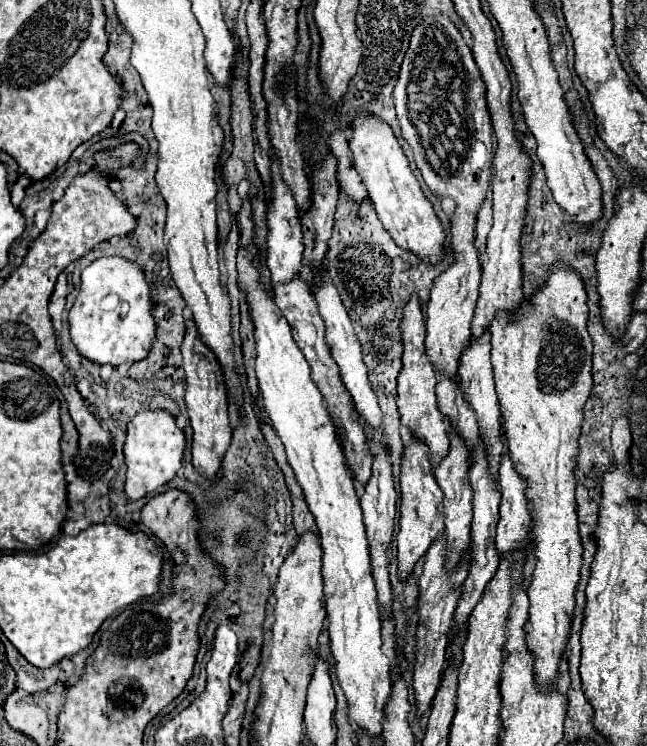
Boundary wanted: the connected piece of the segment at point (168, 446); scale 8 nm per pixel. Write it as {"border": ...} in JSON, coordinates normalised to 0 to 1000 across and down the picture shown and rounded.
{"border":[[[219,550],[219,552],[213,552],[198,568],[198,587],[192,595],[195,625],[198,625],[198,630],[195,630],[195,665],[198,665],[198,670],[207,673],[207,670],[238,660],[250,649],[260,649],[281,627],[284,603],[287,603],[287,582],[284,582],[284,576],[278,576],[272,571],[272,560],[263,552],[257,552],[257,550]]]}

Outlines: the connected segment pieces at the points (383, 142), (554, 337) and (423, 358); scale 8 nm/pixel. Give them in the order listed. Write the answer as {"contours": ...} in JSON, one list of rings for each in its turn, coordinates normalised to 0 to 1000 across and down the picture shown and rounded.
{"contours":[[[[553,150],[541,174],[544,174],[544,185],[538,193],[544,201],[547,228],[556,233],[560,247],[566,249],[569,263],[594,306],[603,311],[603,316],[615,330],[640,338],[655,351],[671,351],[671,354],[680,351],[683,324],[686,324],[683,300],[671,287],[662,265],[652,260],[649,247],[634,228],[631,212],[618,198],[618,190],[606,169],[590,158],[578,155],[575,150]]],[[[862,349],[847,359],[844,378],[819,397],[819,402],[807,402],[801,421],[788,421],[785,416],[770,416],[760,434],[760,491],[767,525],[773,534],[776,568],[782,568],[782,584],[788,590],[788,611],[801,630],[816,641],[813,665],[819,665],[819,689],[828,697],[825,727],[832,756],[825,764],[825,777],[819,783],[819,826],[813,834],[813,847],[819,858],[819,871],[825,874],[832,895],[832,917],[838,922],[850,922],[850,912],[856,912],[862,901],[862,890],[869,885],[869,874],[875,869],[881,853],[881,834],[887,823],[887,794],[896,777],[900,759],[900,727],[893,716],[893,689],[890,689],[890,614],[893,614],[893,584],[903,566],[903,542],[915,523],[915,453],[906,442],[909,410],[906,410],[906,386],[900,370],[875,354]]],[[[637,397],[634,405],[624,410],[621,418],[621,429],[618,429],[618,445],[621,445],[621,464],[624,464],[624,475],[621,475],[621,499],[615,504],[615,552],[621,560],[621,568],[628,568],[634,574],[634,579],[640,584],[646,584],[652,592],[658,592],[665,598],[665,611],[668,611],[668,622],[674,625],[686,609],[692,606],[696,590],[692,590],[692,576],[696,568],[689,563],[689,558],[680,552],[677,542],[674,542],[674,496],[658,475],[658,429],[649,413],[649,399]]]]}

